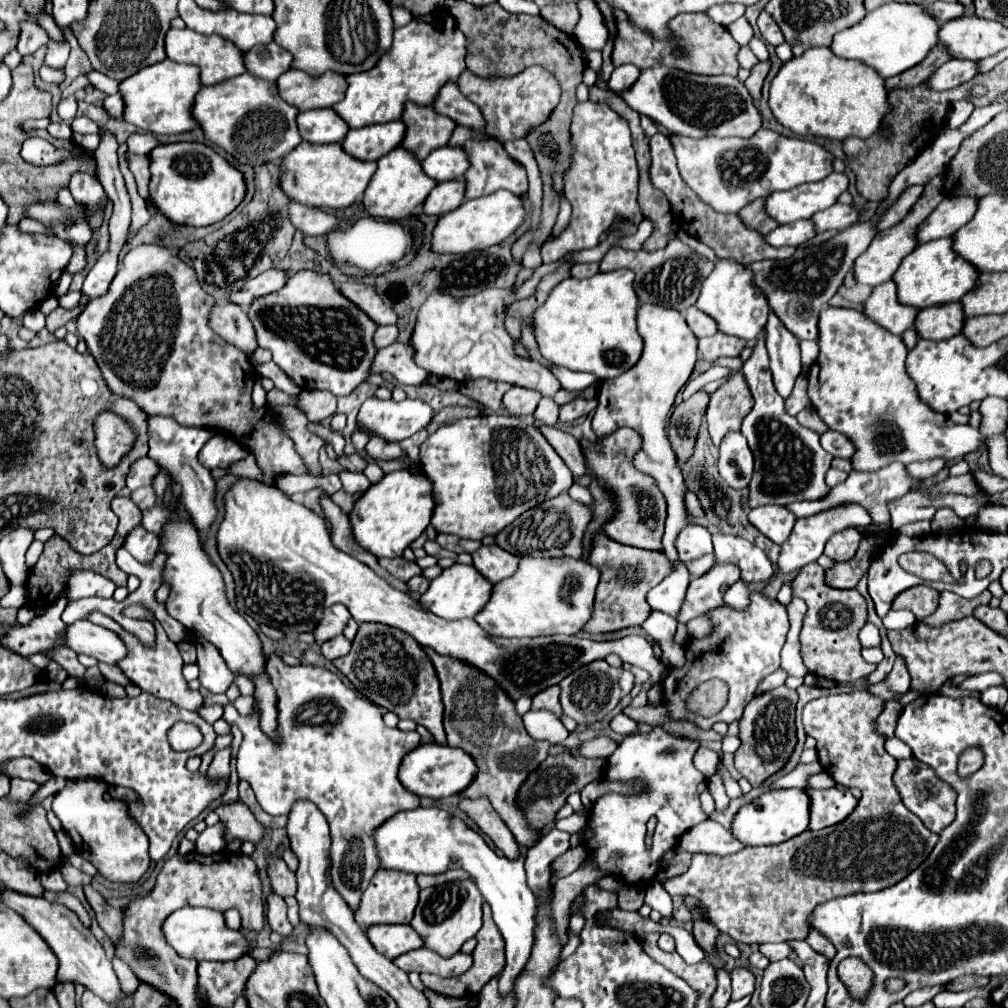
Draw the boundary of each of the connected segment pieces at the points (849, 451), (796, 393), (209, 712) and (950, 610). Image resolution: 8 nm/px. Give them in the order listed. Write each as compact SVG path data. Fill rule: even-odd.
M827 430L821 436L821 446L831 456L837 456L837 458L851 458L855 454L855 444L845 434L835 432L835 430Z
M799 376L797 382L795 382L795 388L791 392L791 396L785 400L785 408L791 416L797 416L803 408L807 408L811 402L809 402L809 396L807 396L807 378L805 376Z
M213 704L213 706L201 706L201 708L197 710L197 714L203 716L209 724L213 724L215 720L219 720L219 718L223 716L223 708L221 708L219 704Z
M985 590L981 596L977 596L973 600L965 600L965 598L959 598L959 596L951 594L951 592L943 592L941 600L939 600L939 608L935 610L935 614L931 618L921 620L921 622L929 624L929 626L941 626L945 622L961 620L965 616L971 616L977 606L989 604L989 600L991 600L989 590Z

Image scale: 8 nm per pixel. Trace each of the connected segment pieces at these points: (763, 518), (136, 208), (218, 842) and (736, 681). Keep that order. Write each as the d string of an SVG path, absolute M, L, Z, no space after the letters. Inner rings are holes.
M759 506L749 512L749 522L775 544L783 544L789 538L795 520L785 506Z
M123 143L118 147L117 153L119 158L119 169L124 177L126 188L128 190L131 200L132 215L131 215L130 230L131 230L131 236L134 237L137 235L140 228L149 221L151 215L147 210L145 201L138 194L134 176L129 170L128 163L125 158L126 151L127 151L127 144Z
M219 822L211 828L205 828L199 834L199 838L195 842L195 851L203 855L212 855L221 852L225 846L227 844L225 844L225 838L221 836L221 822Z
M751 592L749 604L745 610L735 610L735 608L713 608L707 612L713 632L703 638L689 638L685 642L685 674L677 680L673 694L669 696L667 686L661 686L661 696L663 704L667 706L667 716L669 720L687 720L693 722L701 730L711 730L715 722L733 722L741 718L741 712L745 704L753 698L757 686L765 676L775 672L779 668L779 654L785 644L785 636L789 630L789 620L787 620L787 608L775 600L769 598L763 592ZM711 678L721 678L729 686L729 700L725 708L709 718L697 716L697 714L687 714L685 710L685 698L693 688L697 688L701 682L711 680Z

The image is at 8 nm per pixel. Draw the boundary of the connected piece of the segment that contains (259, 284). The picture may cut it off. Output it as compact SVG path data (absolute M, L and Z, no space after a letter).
M277 268L265 270L257 278L249 280L249 284L245 284L245 288L241 292L237 292L237 296L233 296L231 302L235 302L235 304L251 304L255 298L271 294L271 292L277 292L279 288L283 288L289 276L291 274L285 272L285 270L277 270Z

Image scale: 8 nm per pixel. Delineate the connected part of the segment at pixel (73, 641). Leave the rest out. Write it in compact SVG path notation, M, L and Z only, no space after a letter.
M87 620L73 622L65 628L61 646L71 648L75 654L87 654L107 664L117 664L117 660L125 656L125 644L121 644L117 634Z

